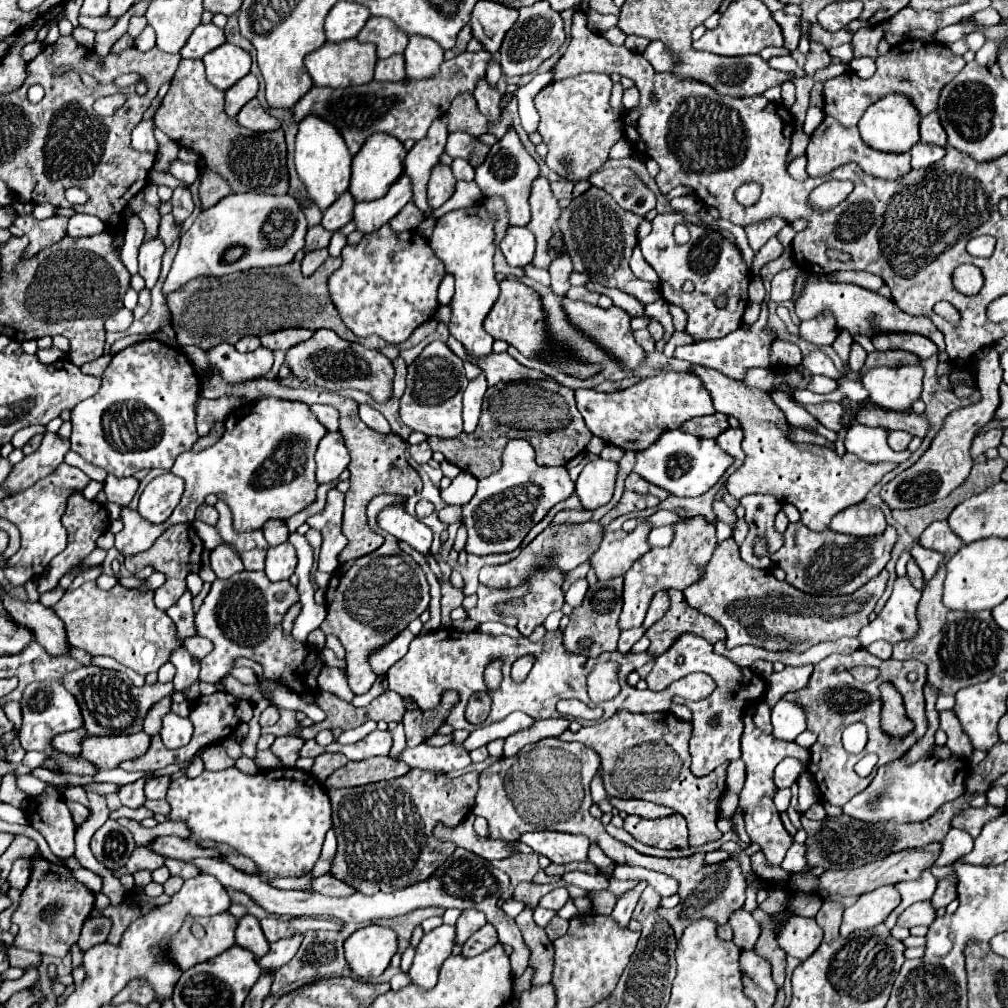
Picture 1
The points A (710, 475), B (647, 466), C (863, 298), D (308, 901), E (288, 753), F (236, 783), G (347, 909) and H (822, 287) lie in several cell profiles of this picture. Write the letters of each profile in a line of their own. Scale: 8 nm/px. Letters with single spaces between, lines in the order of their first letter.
A B
C H
D G
E
F

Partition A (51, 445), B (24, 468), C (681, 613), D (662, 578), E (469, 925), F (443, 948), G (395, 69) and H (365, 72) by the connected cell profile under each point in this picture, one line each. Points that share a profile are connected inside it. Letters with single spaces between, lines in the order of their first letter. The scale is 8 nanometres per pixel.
A B
C
D
E
F
G
H

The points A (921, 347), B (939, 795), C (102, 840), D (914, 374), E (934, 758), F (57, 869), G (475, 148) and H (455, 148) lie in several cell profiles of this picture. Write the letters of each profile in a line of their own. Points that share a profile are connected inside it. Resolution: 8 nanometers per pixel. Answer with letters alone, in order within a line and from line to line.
A
B E
C
D
F
G H

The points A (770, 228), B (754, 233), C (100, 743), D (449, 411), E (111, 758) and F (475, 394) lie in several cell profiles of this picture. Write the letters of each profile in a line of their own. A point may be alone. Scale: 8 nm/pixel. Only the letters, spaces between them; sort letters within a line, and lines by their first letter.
A B
C E
D
F

